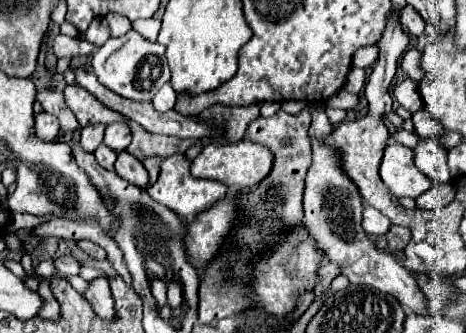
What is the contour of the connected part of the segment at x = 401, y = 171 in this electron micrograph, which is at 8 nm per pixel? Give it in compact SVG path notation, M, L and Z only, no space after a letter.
M390 143L384 149L384 157L380 163L380 177L396 197L416 199L420 193L428 191L434 185L430 177L426 177L414 167L412 149L398 143Z

